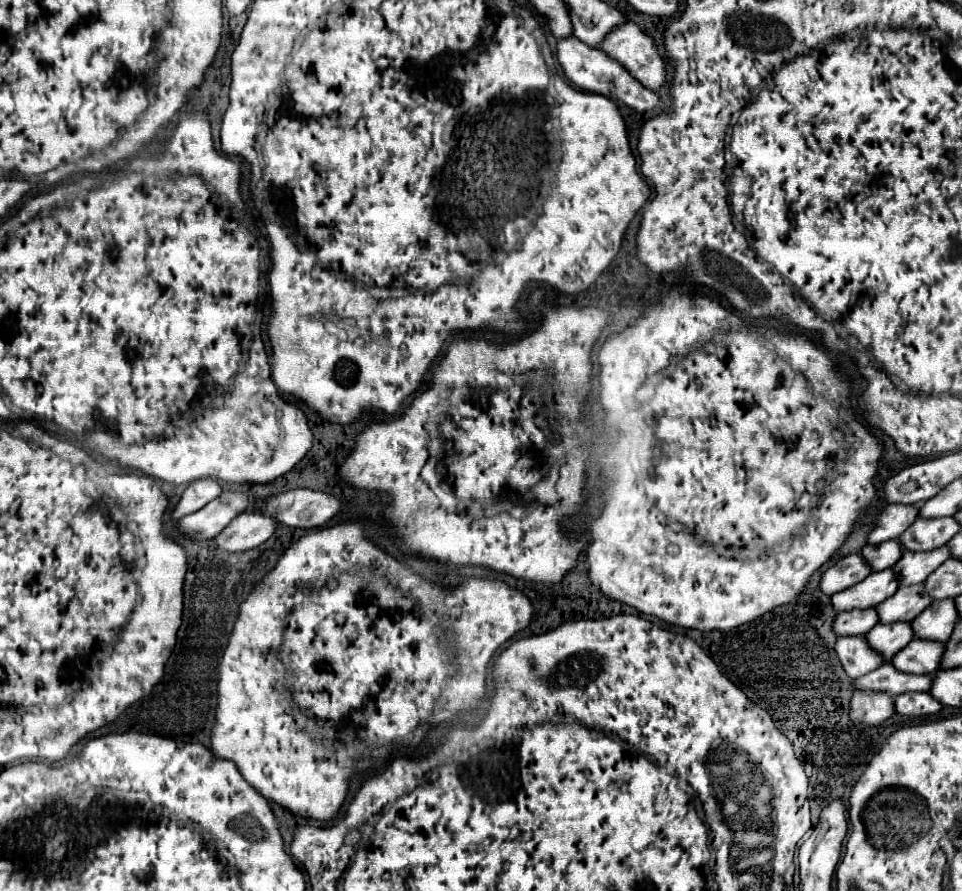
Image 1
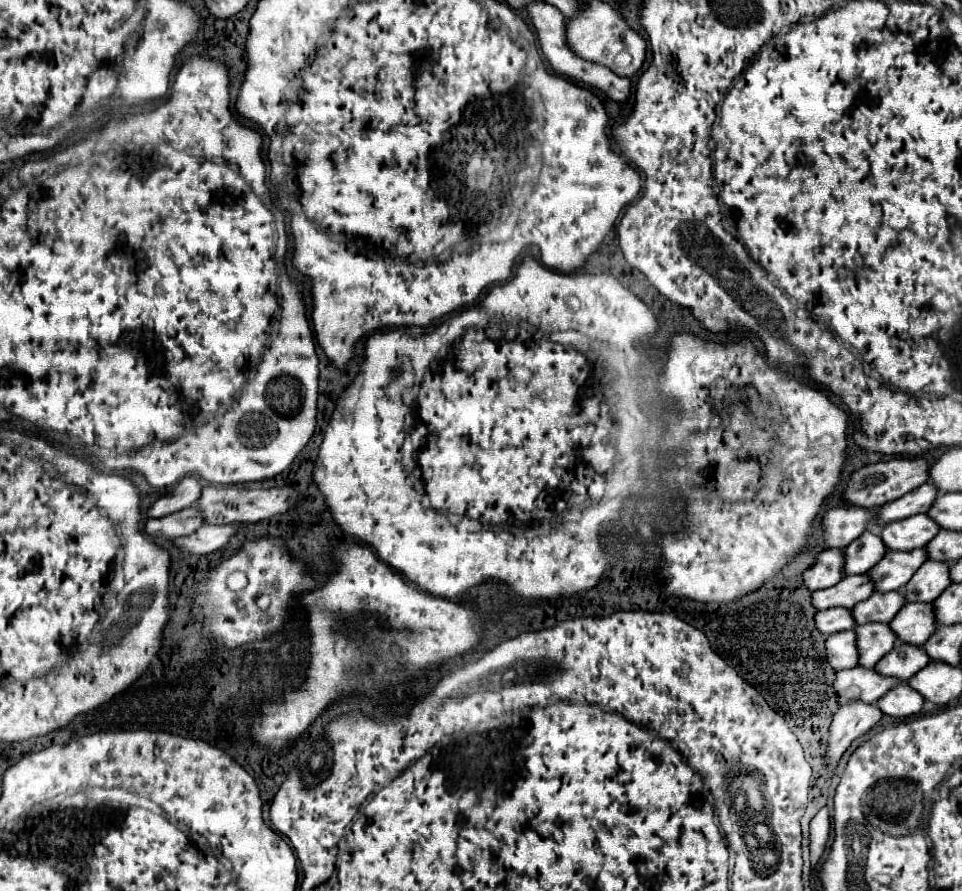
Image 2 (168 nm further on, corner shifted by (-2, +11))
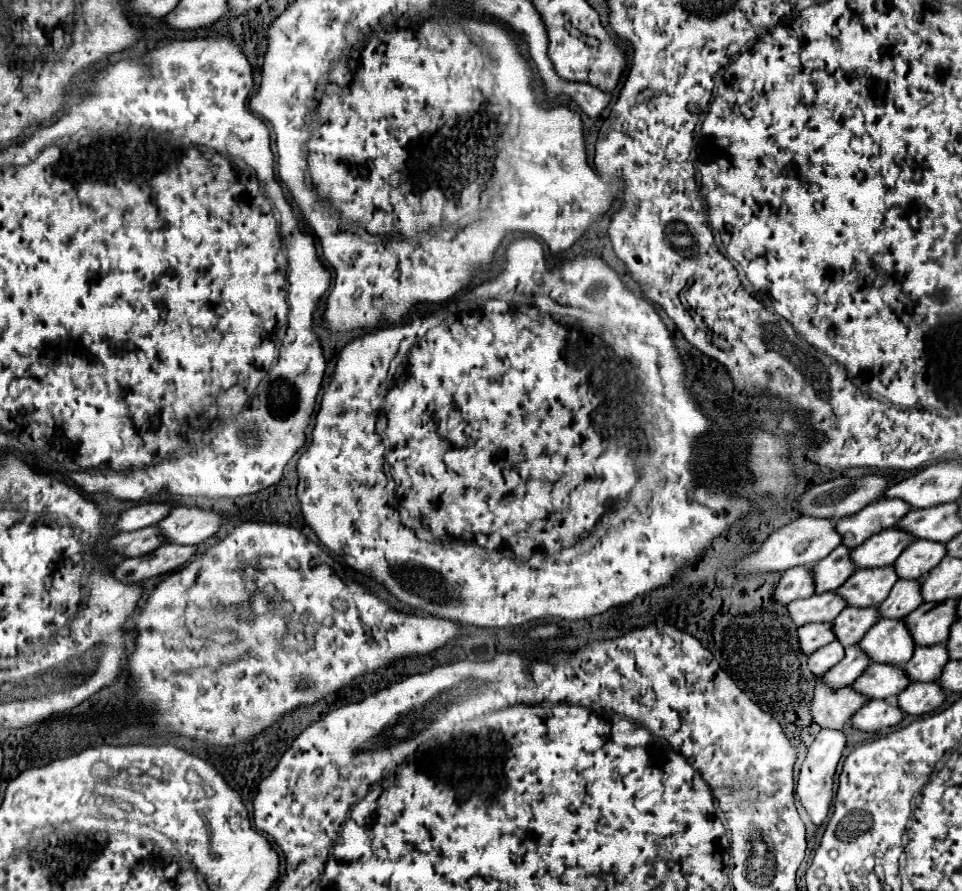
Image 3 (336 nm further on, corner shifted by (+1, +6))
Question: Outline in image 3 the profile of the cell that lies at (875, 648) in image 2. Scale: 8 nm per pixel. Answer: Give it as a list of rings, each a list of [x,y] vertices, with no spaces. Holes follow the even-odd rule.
[[[852,645],[852,647],[846,647],[846,657],[838,665],[834,665],[826,675],[816,677],[816,679],[818,679],[818,683],[820,681],[828,683],[832,689],[846,687],[852,681],[856,681],[870,663],[872,661],[868,659],[868,655],[864,655],[864,651],[860,651],[858,645]]]

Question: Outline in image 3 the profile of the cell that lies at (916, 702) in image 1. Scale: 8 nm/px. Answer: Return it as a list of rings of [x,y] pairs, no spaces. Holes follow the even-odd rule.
[[[874,699],[868,701],[854,717],[852,717],[852,725],[860,731],[880,731],[884,727],[890,725],[898,725],[904,719],[904,711],[888,701],[888,699]]]

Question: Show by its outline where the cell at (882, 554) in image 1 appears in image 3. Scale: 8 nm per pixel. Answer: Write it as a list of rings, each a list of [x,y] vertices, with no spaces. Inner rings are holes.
[[[840,545],[826,559],[812,567],[816,579],[816,593],[834,591],[844,585],[844,581],[848,581],[848,577],[856,571],[856,565],[852,563],[852,559],[848,559],[850,553],[852,549]]]

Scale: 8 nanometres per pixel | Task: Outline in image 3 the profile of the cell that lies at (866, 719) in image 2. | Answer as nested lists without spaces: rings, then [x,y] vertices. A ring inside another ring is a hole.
[[[822,729],[814,743],[810,745],[808,749],[808,755],[806,755],[806,761],[802,763],[802,769],[800,769],[800,777],[798,777],[798,783],[796,783],[796,793],[804,805],[804,809],[808,811],[810,819],[814,825],[820,825],[826,815],[828,815],[828,809],[830,809],[830,801],[832,801],[832,787],[834,787],[834,771],[836,771],[836,765],[842,757],[842,751],[844,751],[844,745],[846,745],[846,735],[842,731],[832,731],[832,729]]]

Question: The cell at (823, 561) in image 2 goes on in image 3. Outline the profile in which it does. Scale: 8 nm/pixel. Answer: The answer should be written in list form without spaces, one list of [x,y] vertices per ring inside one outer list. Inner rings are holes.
[[[794,567],[784,571],[778,587],[776,587],[776,601],[780,603],[792,603],[796,599],[804,599],[814,595],[814,575],[810,567]]]

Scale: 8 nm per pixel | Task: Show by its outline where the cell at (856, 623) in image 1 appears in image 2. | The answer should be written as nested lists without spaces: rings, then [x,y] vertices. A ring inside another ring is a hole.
[[[831,608],[831,610],[821,610],[815,614],[815,628],[829,636],[835,632],[843,632],[843,630],[853,630],[855,628],[855,620],[851,618],[849,610],[843,608]]]

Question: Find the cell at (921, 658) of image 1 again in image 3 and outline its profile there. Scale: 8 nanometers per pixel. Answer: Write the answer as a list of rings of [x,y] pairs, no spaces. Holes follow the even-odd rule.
[[[872,663],[854,683],[852,687],[870,697],[870,699],[892,699],[904,687],[908,687],[908,679],[904,679],[904,669],[900,667],[884,667],[884,663]]]

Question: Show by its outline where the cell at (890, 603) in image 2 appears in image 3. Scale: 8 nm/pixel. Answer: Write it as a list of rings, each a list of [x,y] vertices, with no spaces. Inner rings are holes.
[[[846,607],[836,619],[834,619],[834,633],[836,639],[848,647],[858,643],[866,631],[880,619],[880,611],[874,607]]]

